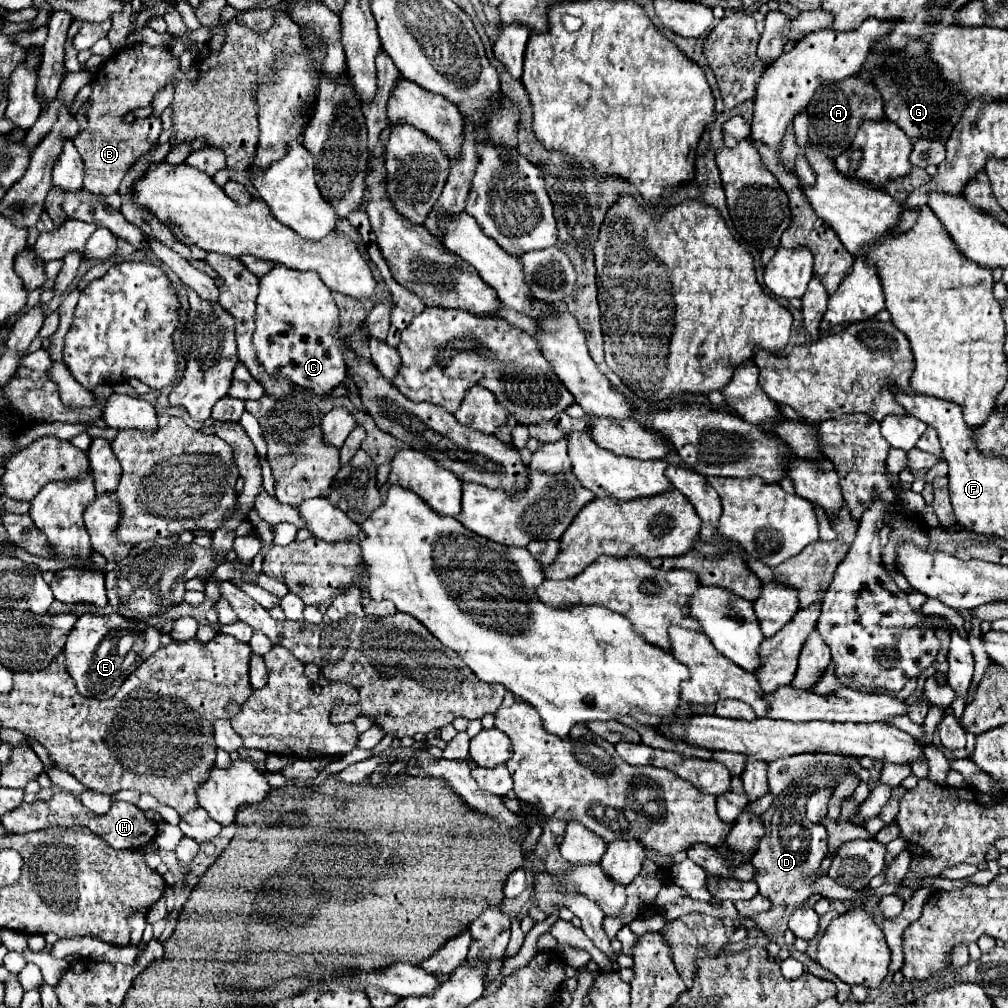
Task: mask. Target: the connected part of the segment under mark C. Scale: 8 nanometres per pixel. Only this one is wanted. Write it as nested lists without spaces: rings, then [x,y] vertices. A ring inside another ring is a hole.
[[[276,264],[260,278],[260,294],[256,298],[256,330],[254,348],[260,366],[276,378],[288,378],[296,386],[316,396],[330,396],[348,376],[344,352],[348,344],[338,334],[340,310],[328,286],[316,272],[290,270]]]

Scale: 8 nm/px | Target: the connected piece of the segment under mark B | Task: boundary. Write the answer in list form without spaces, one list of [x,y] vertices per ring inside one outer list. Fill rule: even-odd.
[[[132,44],[118,50],[96,74],[92,86],[92,106],[86,112],[87,128],[73,140],[84,164],[84,190],[108,196],[118,192],[120,182],[132,164],[156,148],[156,120],[136,120],[132,124],[124,122],[124,116],[134,108],[152,104],[156,90],[164,88],[170,74],[180,70],[180,60],[168,48],[154,48],[148,44]]]

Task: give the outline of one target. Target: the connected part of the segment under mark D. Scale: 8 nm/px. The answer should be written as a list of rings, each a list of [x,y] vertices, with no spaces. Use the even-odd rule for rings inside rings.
[[[804,752],[800,756],[788,756],[784,760],[774,760],[768,762],[768,784],[770,784],[770,794],[772,794],[772,804],[770,808],[760,816],[764,824],[764,838],[760,840],[758,852],[752,856],[752,864],[758,868],[756,874],[756,884],[758,884],[758,894],[768,898],[772,904],[778,906],[800,906],[806,902],[808,896],[812,894],[822,894],[826,898],[836,898],[836,900],[860,900],[866,898],[866,894],[872,896],[886,896],[894,894],[898,886],[882,884],[878,888],[862,888],[862,890],[850,890],[828,876],[816,876],[820,862],[826,856],[826,828],[822,824],[812,824],[806,818],[806,800],[812,792],[818,792],[820,788],[836,788],[842,776],[854,774],[854,770],[842,766],[844,754],[828,754],[828,752]],[[824,762],[838,762],[836,766],[826,766]]]

